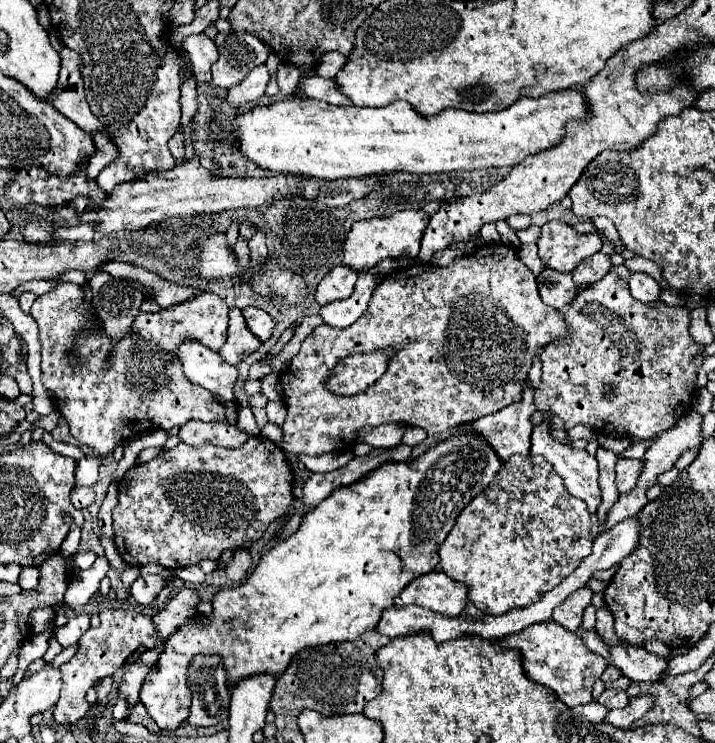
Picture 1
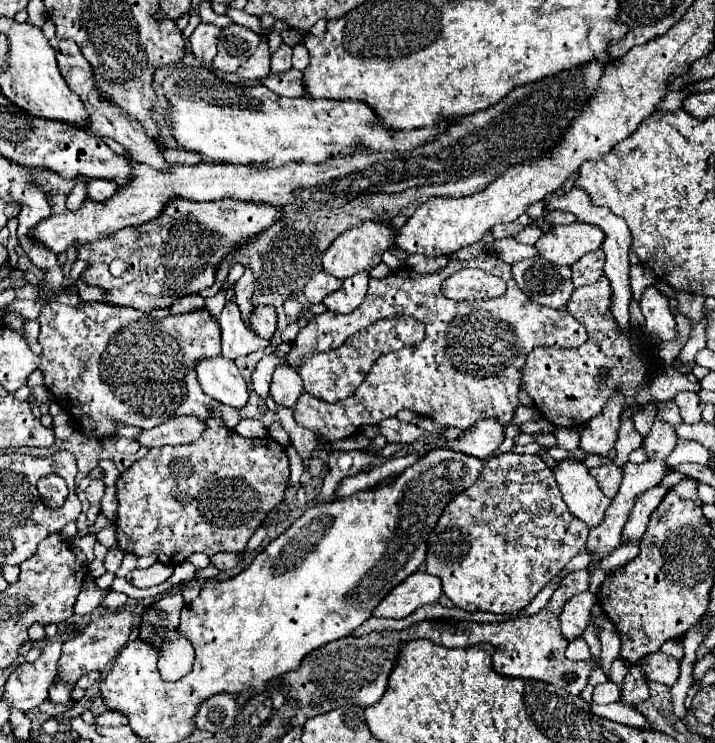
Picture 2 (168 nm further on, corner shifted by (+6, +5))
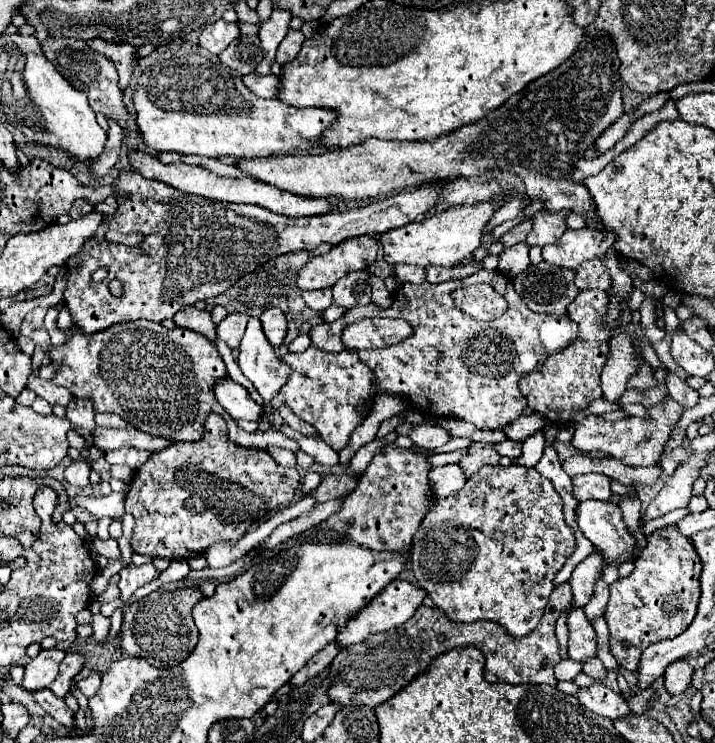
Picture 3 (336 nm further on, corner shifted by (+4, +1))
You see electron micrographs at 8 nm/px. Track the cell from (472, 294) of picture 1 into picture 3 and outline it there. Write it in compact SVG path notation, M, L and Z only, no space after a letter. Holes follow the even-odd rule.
M479 270L463 280L449 280L443 284L401 284L393 292L393 304L389 308L379 308L373 302L355 306L353 310L347 310L343 318L311 328L309 336L321 350L341 352L341 332L345 326L361 318L379 316L405 320L413 328L413 334L401 344L359 352L361 362L377 374L375 394L391 392L407 396L411 398L411 404L421 412L427 412L427 416L461 418L475 424L479 430L497 430L519 418L527 406L527 400L519 390L519 380L537 370L537 366L543 366L549 354L561 352L577 338L577 324L573 324L571 318L531 312L513 290L511 280L497 270ZM477 282L489 284L509 302L507 312L499 320L475 320L461 312L451 300L451 294L457 288Z

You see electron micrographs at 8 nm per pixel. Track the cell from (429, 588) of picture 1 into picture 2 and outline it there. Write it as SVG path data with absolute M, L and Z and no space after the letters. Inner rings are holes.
M415 572L405 582L401 582L383 602L375 608L375 616L385 618L405 618L425 604L437 604L441 598L441 582L437 576L427 572Z

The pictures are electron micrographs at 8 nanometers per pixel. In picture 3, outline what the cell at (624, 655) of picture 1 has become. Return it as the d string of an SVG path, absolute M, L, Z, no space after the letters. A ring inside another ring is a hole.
M677 660L665 670L665 688L669 694L683 694L691 686L693 668L687 660Z

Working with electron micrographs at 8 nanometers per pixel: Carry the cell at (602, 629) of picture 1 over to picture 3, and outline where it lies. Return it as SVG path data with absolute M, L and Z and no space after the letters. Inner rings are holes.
M591 658L591 660L587 660L587 664L583 666L583 674L587 674L589 678L593 678L593 680L597 680L597 682L605 682L605 676L607 676L607 670L605 670L605 666L601 664L601 660L599 658Z

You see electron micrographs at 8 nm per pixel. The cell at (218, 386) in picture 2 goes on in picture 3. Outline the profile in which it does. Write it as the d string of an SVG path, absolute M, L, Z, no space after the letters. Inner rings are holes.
M225 378L215 384L215 396L219 404L231 414L231 418L243 418L243 420L257 422L263 416L263 406L259 406L249 396L249 392L241 384L233 382L231 378Z

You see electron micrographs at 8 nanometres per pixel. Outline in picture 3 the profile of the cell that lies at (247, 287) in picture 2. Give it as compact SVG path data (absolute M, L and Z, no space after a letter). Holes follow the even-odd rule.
M251 318L245 336L239 346L237 364L241 372L253 382L265 402L273 400L281 386L289 380L289 366L283 364L281 356L269 344L263 334L259 318Z

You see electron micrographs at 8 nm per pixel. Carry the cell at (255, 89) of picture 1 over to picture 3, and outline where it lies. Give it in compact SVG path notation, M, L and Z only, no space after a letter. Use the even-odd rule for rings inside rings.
M273 8L271 18L267 22L261 24L259 30L259 38L261 38L261 48L265 52L263 62L257 66L257 74L269 74L271 70L271 62L275 60L275 50L279 46L279 42L285 38L287 30L289 30L289 22L291 22L291 14L289 10L277 10Z

